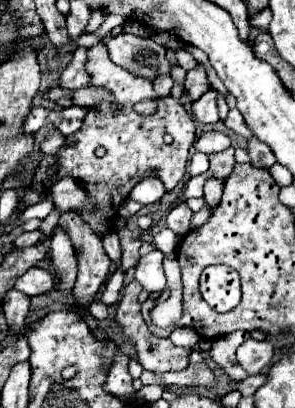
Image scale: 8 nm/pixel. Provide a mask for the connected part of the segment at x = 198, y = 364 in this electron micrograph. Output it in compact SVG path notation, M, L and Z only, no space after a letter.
M199 352L191 354L191 362L185 370L181 372L167 372L167 374L153 374L143 370L141 374L141 382L143 384L159 384L159 386L207 386L213 388L217 386L217 380L213 376L213 372L209 370L209 366L205 364L203 356Z

